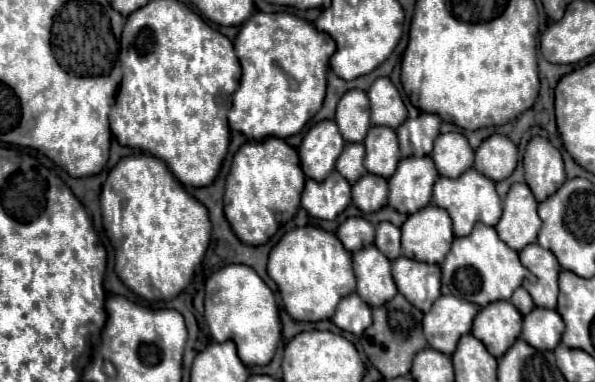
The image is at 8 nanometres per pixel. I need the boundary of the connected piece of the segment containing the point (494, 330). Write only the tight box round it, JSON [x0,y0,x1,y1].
[472,300,522,358]

